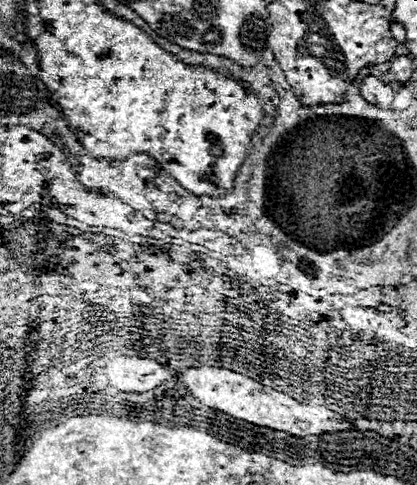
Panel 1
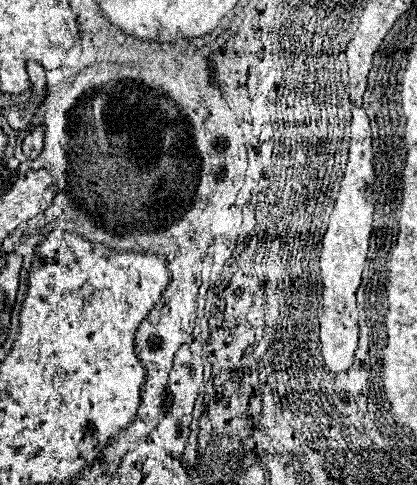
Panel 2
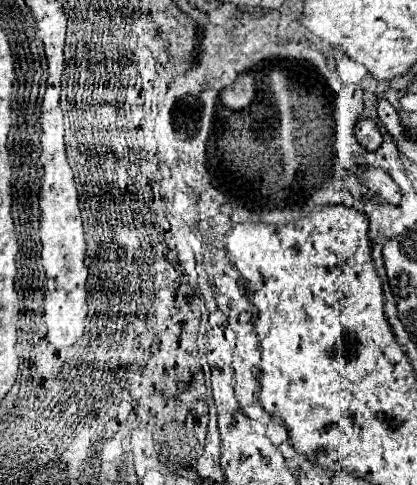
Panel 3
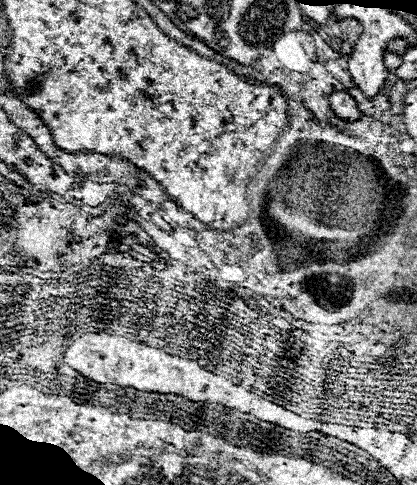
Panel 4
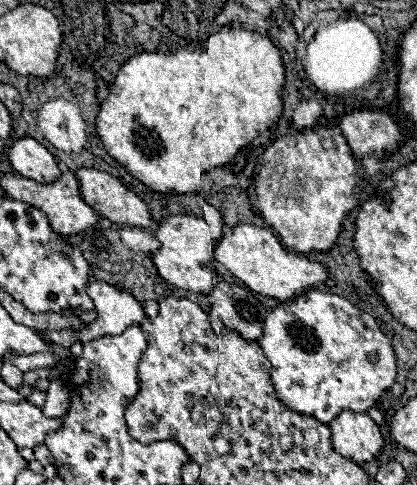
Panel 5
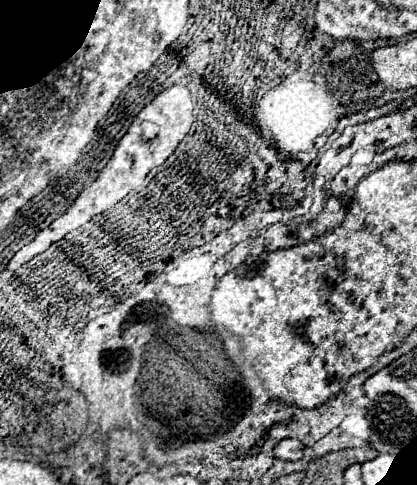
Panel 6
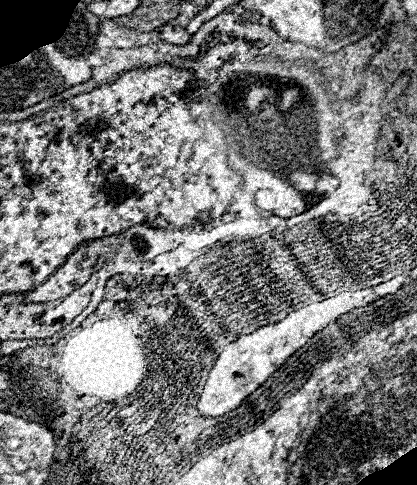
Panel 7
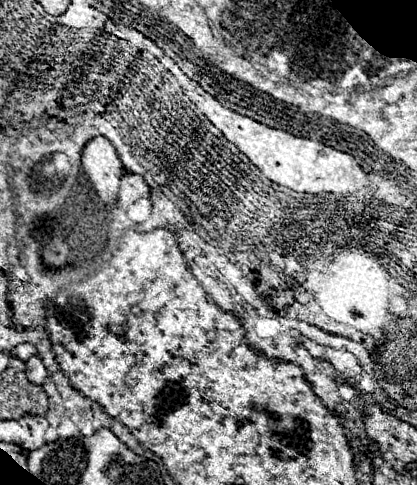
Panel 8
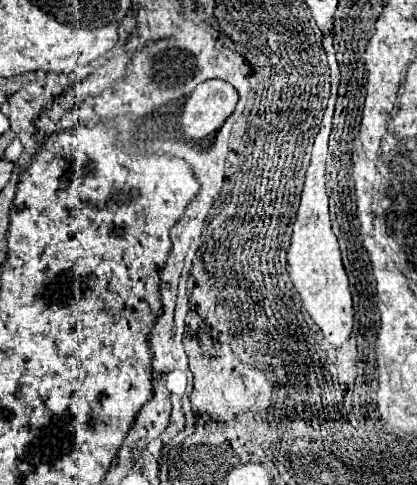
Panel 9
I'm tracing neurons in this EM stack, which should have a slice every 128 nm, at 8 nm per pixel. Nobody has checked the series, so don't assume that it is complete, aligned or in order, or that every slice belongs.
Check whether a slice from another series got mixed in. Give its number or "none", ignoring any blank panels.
5

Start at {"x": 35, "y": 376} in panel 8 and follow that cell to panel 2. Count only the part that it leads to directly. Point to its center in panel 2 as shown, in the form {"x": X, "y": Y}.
{"x": 32, "y": 146}

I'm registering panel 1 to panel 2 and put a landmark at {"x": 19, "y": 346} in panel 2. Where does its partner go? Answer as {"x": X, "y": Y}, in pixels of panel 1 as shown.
{"x": 166, "y": 49}

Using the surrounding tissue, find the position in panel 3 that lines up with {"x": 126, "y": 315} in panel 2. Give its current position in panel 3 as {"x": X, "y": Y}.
{"x": 272, "y": 297}

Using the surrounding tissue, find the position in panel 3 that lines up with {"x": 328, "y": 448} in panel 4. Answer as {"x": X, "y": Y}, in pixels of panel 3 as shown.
{"x": 42, "y": 65}

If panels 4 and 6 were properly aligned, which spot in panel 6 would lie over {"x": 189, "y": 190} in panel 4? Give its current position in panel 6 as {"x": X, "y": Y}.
{"x": 271, "y": 269}

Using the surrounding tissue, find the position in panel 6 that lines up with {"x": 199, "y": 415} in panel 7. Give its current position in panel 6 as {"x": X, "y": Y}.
{"x": 189, "y": 85}

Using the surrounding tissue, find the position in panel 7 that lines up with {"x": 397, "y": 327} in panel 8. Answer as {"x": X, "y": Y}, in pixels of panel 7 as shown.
{"x": 54, "y": 380}

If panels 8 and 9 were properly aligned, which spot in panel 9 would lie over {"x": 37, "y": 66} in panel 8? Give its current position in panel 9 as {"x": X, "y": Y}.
{"x": 264, "y": 3}

